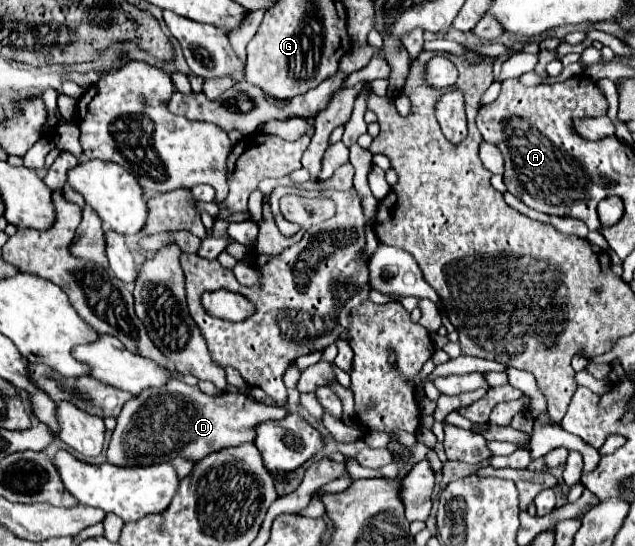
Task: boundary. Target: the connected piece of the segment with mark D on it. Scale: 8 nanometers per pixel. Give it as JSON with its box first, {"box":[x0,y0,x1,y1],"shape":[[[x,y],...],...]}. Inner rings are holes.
{"box":[107,379,287,467],"shape":[[[175,379],[163,389],[147,389],[123,405],[123,411],[117,417],[117,429],[113,431],[107,449],[107,459],[121,467],[157,465],[175,457],[191,457],[199,461],[223,447],[253,441],[257,425],[285,417],[287,411],[283,407],[261,405],[249,395],[221,393],[217,397],[209,397],[201,393],[199,387],[191,387]]]}

